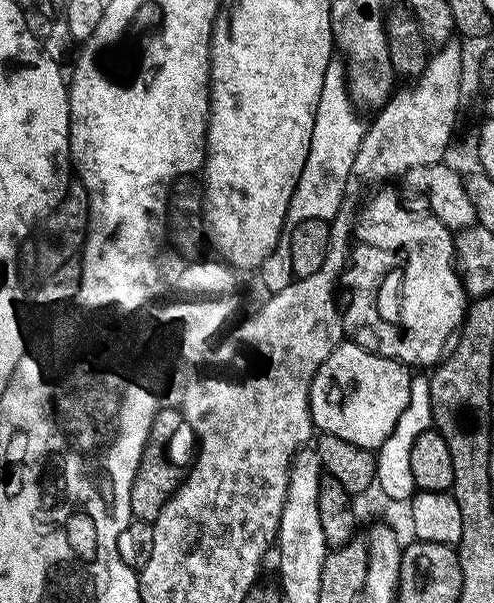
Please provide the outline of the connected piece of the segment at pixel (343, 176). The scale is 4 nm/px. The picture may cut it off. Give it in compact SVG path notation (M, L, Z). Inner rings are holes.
M333 61L329 64L327 73L323 77L323 93L319 93L319 105L315 109L315 129L311 133L311 149L307 153L307 165L303 165L303 173L299 177L299 185L291 197L291 205L287 209L285 218L286 228L292 229L299 225L299 221L308 219L324 219L333 221L338 218L337 213L342 210L341 203L347 194L353 174L355 153L359 153L361 139L365 135L366 120L361 120L362 112L358 110L349 98L349 84L347 82L347 68L344 62Z

